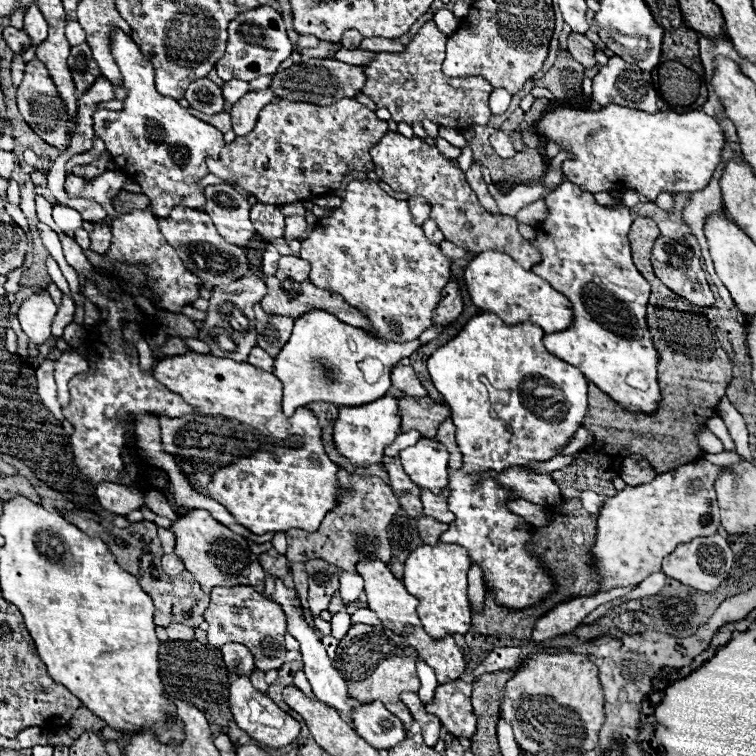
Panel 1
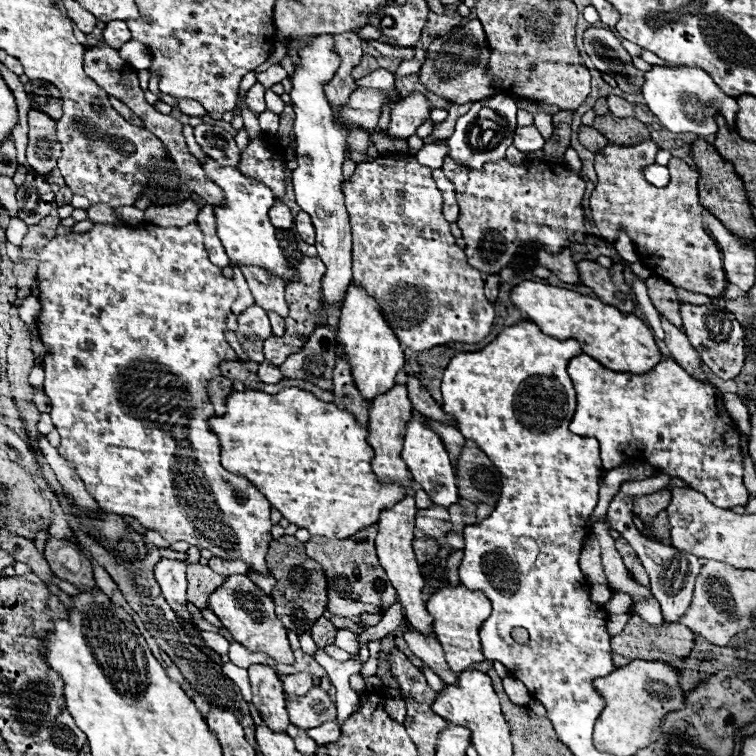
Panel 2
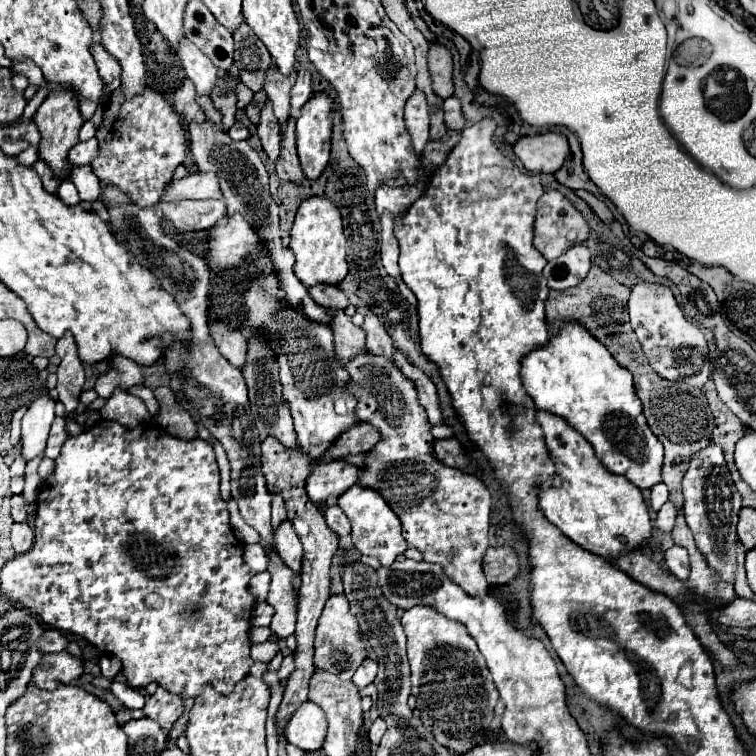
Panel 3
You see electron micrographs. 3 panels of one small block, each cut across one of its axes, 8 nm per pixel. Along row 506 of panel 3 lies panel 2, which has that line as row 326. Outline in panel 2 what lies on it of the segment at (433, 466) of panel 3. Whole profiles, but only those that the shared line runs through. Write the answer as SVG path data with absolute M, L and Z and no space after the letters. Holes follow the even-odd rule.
M388 154L358 164L352 180L344 182L342 192L352 226L354 280L380 302L384 318L400 344L414 352L422 352L448 342L482 342L492 328L494 306L484 296L482 274L468 264L464 250L456 246L450 222L442 216L442 192L432 180L432 170L420 166L414 156Z

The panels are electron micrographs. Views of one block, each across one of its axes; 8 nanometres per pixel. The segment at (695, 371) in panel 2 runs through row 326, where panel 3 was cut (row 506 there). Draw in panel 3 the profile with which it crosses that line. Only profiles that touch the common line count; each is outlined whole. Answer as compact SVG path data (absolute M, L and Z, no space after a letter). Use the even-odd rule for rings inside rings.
M666 502L666 504L660 508L654 526L656 526L660 532L670 532L670 530L674 528L674 522L676 522L676 512L678 512L678 508L676 508L672 502Z

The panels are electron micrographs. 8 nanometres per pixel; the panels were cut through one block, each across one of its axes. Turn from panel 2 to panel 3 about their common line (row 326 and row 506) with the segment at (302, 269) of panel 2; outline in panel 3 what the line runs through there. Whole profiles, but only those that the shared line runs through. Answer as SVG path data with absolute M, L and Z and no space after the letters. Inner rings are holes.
M266 438L262 442L262 474L266 478L266 486L270 494L280 494L286 502L286 510L288 510L288 520L292 522L302 546L304 546L304 560L302 560L302 586L300 586L300 602L298 602L298 622L296 622L296 640L298 640L298 648L294 652L296 656L296 670L290 674L286 690L284 690L284 698L282 704L276 712L276 732L284 734L286 722L290 720L290 714L294 714L294 710L298 710L300 702L308 700L308 682L310 682L310 674L314 672L314 630L318 626L318 618L322 612L322 606L326 604L326 598L330 596L330 560L338 550L338 536L328 528L328 524L324 522L324 514L318 506L314 506L314 502L310 502L306 490L304 490L304 482L306 476L310 474L312 466L310 466L310 458L306 454L302 454L300 448L296 450L288 450L284 448L276 438Z

